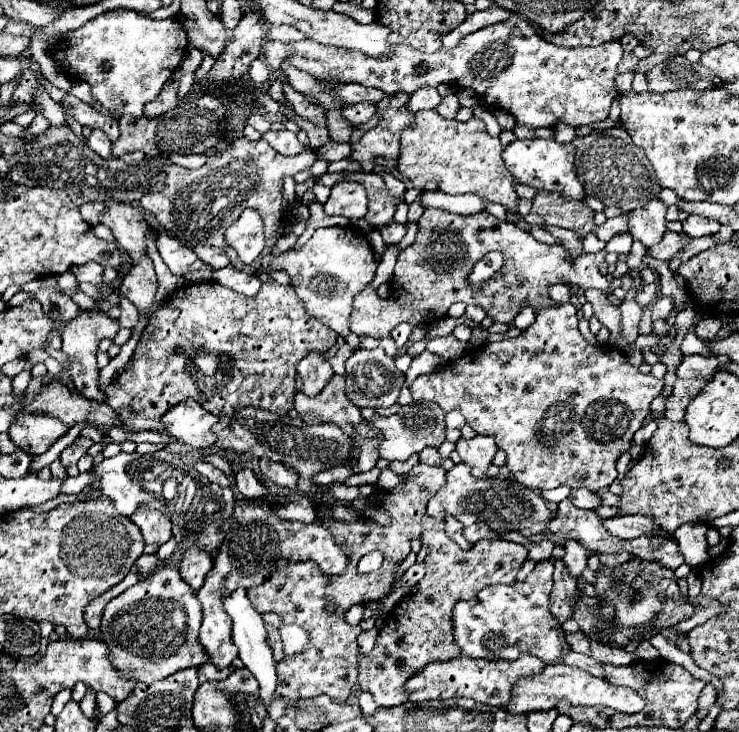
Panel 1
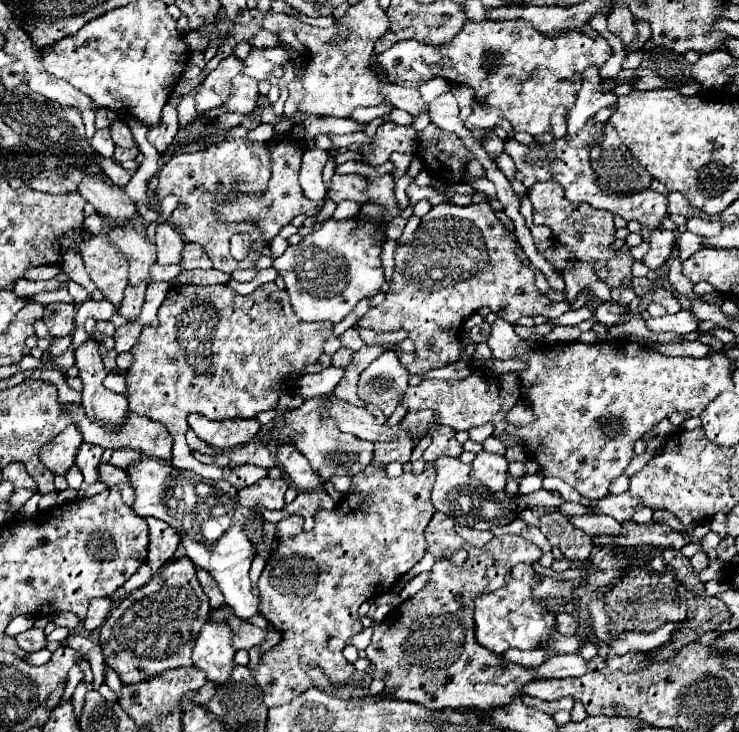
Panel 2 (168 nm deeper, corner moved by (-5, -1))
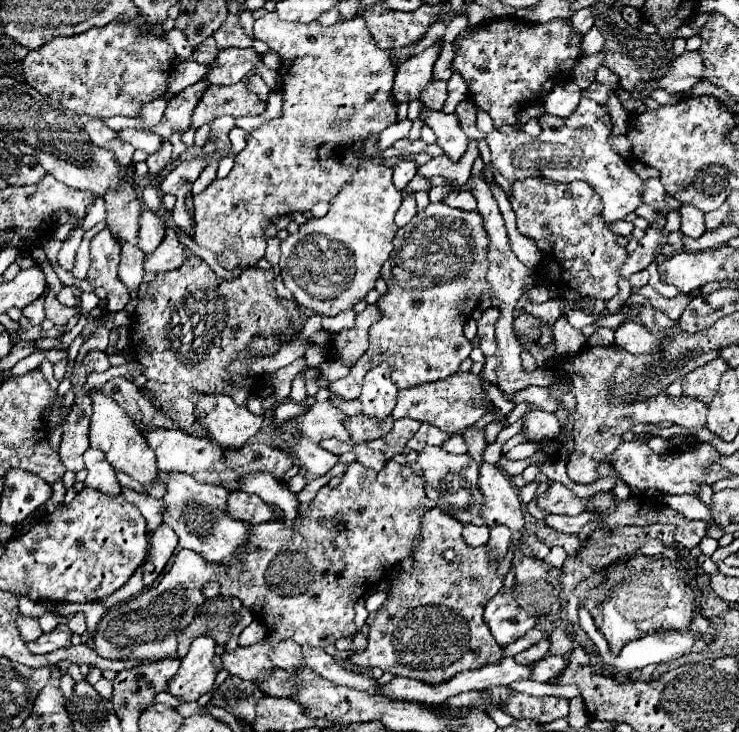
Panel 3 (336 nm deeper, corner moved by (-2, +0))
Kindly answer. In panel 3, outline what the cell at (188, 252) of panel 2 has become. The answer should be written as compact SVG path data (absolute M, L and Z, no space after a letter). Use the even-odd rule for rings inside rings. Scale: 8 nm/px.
M166 229L164 241L150 253L144 261L144 271L146 273L160 273L160 271L172 271L180 263L184 263L184 249L182 243L178 241L174 229Z

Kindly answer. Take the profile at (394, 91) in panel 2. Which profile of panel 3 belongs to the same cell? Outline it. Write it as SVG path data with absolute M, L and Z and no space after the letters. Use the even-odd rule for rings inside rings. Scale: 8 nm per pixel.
M424 109L420 119L424 119L426 125L438 135L438 145L444 149L450 161L458 163L468 143L468 137L460 129L458 119L454 115L444 115L442 111L430 111L430 109Z

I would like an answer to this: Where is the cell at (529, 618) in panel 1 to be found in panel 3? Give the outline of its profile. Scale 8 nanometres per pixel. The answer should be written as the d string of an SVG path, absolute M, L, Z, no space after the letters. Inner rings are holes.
M500 589L484 609L484 621L500 647L520 639L536 625L536 617L526 613L514 599L512 589Z

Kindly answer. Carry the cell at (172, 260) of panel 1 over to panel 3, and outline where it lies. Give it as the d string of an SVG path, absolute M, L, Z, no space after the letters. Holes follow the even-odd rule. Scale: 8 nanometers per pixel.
M142 209L140 213L140 233L138 233L138 247L148 255L152 253L164 239L166 223L150 209Z

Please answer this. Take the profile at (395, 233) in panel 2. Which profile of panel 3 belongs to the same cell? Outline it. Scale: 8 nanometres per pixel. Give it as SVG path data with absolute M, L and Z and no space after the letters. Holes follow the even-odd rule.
M406 197L396 213L396 225L404 227L414 215L416 215L416 201L414 201L414 197Z

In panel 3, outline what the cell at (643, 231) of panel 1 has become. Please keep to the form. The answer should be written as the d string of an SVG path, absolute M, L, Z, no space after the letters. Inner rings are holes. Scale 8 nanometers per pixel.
M582 97L578 107L568 117L544 113L542 117L538 117L538 125L542 127L542 133L538 137L530 137L524 131L500 133L498 129L486 135L492 165L510 183L524 177L546 177L554 183L570 183L574 179L582 179L600 195L606 223L624 219L638 205L642 205L640 189L644 181L618 153L612 151L608 143L612 121L602 105L588 97Z

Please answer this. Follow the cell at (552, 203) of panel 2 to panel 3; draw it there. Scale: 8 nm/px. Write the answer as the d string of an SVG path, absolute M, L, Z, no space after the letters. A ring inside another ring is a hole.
M528 177L514 181L512 187L510 205L516 213L518 231L530 239L536 241L538 249L542 251L542 262L536 269L538 277L547 278L554 285L568 285L570 289L578 291L586 297L598 297L598 299L612 299L618 293L618 269L626 261L626 249L616 243L616 235L606 227L604 219L600 217L600 197L594 193L594 189L584 181L572 181L572 183L552 183L542 177Z

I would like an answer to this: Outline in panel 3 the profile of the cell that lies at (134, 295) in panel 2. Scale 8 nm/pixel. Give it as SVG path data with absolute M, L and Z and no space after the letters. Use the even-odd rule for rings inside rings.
M124 245L122 247L122 261L120 261L118 273L130 291L134 291L142 283L144 259L146 259L146 255L140 247L136 247L136 245Z

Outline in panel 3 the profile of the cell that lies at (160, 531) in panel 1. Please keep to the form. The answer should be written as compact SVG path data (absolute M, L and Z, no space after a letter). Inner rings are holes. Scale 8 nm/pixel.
M160 525L154 533L152 533L152 547L150 547L150 553L148 553L148 559L144 563L144 587L150 587L158 575L164 571L168 559L172 557L174 549L178 545L178 537L174 533L172 527L168 525Z

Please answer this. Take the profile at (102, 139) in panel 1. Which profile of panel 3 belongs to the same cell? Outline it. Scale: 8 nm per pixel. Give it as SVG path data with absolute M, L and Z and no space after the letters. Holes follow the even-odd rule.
M92 119L92 121L88 121L88 123L84 125L84 129L86 129L86 133L90 135L92 143L98 145L98 147L104 147L112 137L118 135L116 131L112 131L112 129L110 129L104 121L100 121L100 119Z

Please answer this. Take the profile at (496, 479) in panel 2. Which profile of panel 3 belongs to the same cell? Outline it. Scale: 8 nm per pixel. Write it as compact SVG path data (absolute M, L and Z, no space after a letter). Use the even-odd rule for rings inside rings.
M484 463L480 467L478 489L484 497L480 507L480 517L486 521L486 527L492 529L496 525L506 525L518 531L524 531L524 517L522 517L522 501L506 479L502 469L496 465Z

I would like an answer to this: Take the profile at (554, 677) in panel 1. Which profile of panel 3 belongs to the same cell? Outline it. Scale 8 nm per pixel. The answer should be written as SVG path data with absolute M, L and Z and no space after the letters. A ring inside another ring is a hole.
M438 507L428 511L422 519L420 527L420 545L412 559L416 563L414 571L402 571L394 577L392 589L388 591L386 601L376 611L370 621L370 635L366 651L358 651L350 655L350 663L356 667L380 667L386 673L394 673L400 677L418 679L424 683L442 683L452 679L460 671L480 669L488 663L498 663L504 655L502 649L492 641L492 633L488 625L484 625L482 611L484 605L502 589L502 577L496 573L498 563L488 563L486 547L470 547L462 539L462 523L448 513L442 513ZM446 549L456 551L454 561L446 561L442 553Z

